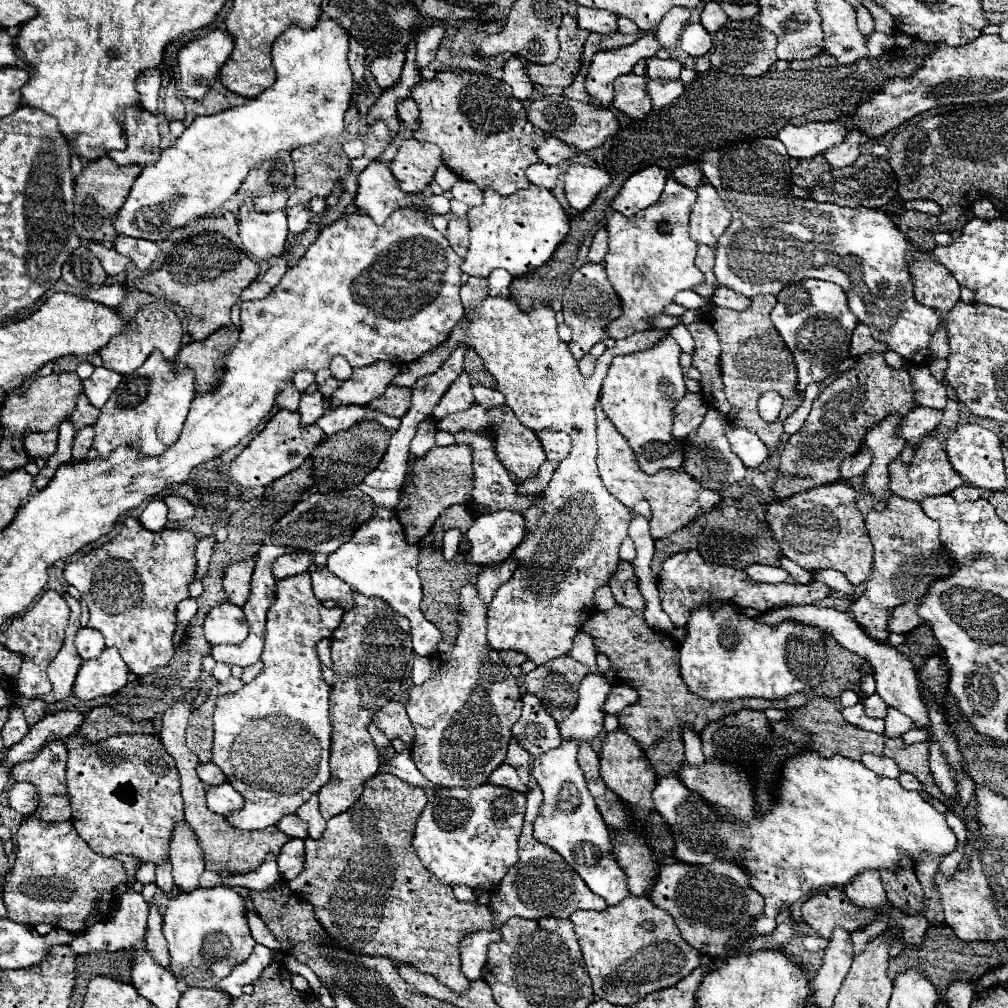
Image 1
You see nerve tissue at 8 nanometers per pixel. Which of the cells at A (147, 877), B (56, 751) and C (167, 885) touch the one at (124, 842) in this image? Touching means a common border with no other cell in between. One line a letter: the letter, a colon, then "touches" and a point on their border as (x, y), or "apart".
A: touches (148, 862)
B: touches (65, 779)
C: touches (160, 862)

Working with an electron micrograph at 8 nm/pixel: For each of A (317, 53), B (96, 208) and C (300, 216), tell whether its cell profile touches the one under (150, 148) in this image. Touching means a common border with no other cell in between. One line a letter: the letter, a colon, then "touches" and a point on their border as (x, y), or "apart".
A: touches (153, 163)
B: touches (122, 164)
C: apart

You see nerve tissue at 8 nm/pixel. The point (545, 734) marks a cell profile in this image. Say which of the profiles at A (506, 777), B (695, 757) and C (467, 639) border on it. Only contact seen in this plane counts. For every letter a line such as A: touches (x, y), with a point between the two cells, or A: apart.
A: apart
B: apart
C: touches (519, 715)

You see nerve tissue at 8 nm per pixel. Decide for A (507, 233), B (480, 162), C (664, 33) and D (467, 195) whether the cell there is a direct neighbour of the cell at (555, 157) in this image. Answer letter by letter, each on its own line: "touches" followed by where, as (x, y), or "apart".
A: apart
B: touches (537, 149)
C: apart
D: apart

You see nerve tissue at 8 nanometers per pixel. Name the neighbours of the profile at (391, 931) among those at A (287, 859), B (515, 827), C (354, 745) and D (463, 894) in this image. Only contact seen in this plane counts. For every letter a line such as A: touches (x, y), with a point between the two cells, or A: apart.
A: touches (303, 863)
B: touches (417, 854)
C: touches (357, 799)
D: touches (460, 900)

